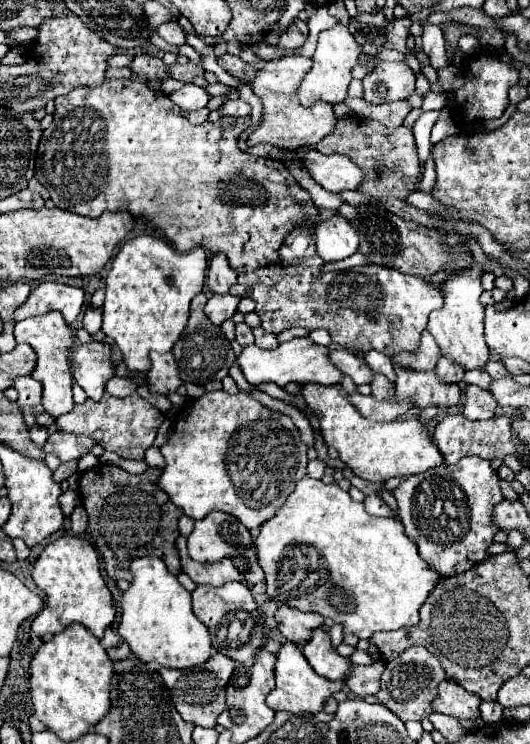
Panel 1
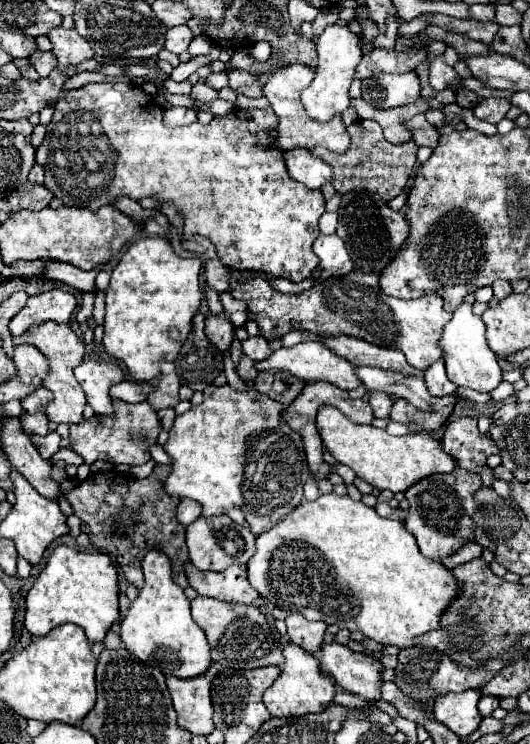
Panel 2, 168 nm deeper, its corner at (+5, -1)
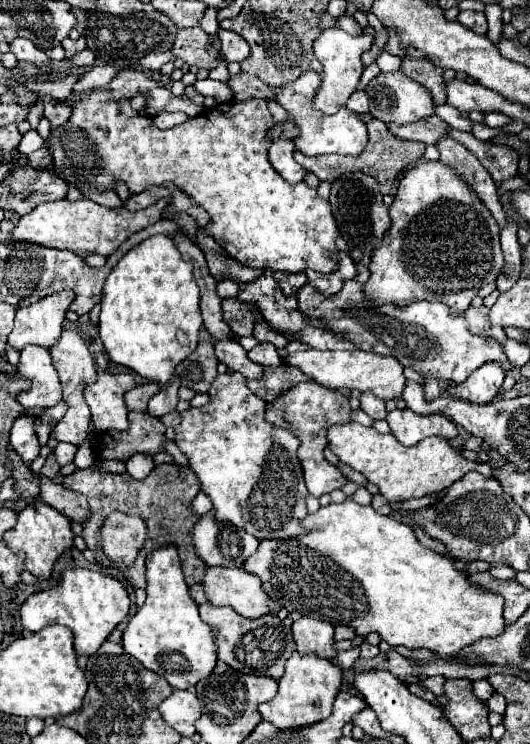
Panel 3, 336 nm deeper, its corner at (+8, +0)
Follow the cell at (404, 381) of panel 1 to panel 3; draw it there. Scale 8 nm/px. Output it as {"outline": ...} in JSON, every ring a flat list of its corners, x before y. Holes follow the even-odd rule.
{"outline":[[394,409,388,413,386,421,402,445,416,445,430,435,452,439,458,433,456,425,440,413,416,415,410,409]]}

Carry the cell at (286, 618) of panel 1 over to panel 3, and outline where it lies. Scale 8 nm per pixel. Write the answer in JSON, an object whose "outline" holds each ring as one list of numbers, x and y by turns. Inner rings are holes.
{"outline":[[300,617,292,625,292,635,294,635,296,651,300,651,302,655,316,655,324,659,336,657,336,651,332,649,334,627,328,621]]}

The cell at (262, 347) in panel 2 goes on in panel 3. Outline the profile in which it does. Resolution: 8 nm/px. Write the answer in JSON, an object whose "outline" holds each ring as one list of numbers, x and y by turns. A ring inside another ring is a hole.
{"outline":[[258,343,254,349,248,351,248,357,258,365,270,365,270,367,282,365,282,361,276,353,276,347,270,343]]}

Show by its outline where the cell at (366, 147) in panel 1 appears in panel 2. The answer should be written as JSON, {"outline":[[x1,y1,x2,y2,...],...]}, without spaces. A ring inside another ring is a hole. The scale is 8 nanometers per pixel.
{"outline":[[357,120,349,126,351,134,351,148,347,154,335,154,327,148,315,148,311,154,315,158,323,158,323,162,329,162,333,170,333,186,339,194,345,194,349,190,355,190,357,186,363,186,371,192,377,192,383,200,391,200,397,194,405,192,405,186,413,174,415,162,417,162,417,144,405,142,405,144,391,144,385,140,381,126,375,120]]}

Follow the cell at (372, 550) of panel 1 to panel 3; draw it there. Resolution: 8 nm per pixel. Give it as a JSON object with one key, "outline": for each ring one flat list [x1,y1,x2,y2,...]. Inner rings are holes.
{"outline":[[346,499,342,503,330,503,326,507,320,507,316,513,308,513,302,521,302,529,306,529,306,533,302,533,300,537,288,537,288,539,266,539,266,541,260,541,258,545,258,551,246,559,244,563,244,569,248,573,254,573,262,579,262,589,268,593,268,597,272,597,274,601,278,601,286,611,298,611,300,615,308,615,312,619,320,619,320,621,330,621,332,625,346,625,346,627,352,627,360,637,376,631,380,635,382,641,386,641,388,645,392,647,398,647,398,645,404,645,408,649,428,649,428,651,434,651,442,657,456,657,464,647,480,641,480,639,486,639,486,637,498,637,502,631,504,631,504,619,502,619,502,605,504,605,504,599,500,595,494,595,494,593,488,593,488,591,482,591,478,587,472,587,466,579,464,573,460,573,456,567,454,567,454,561,442,557,442,555,436,555,434,551,422,547,414,535,414,531,388,517,388,515,380,515,376,513,370,505,364,507,364,505,358,505,356,501,352,499]]}

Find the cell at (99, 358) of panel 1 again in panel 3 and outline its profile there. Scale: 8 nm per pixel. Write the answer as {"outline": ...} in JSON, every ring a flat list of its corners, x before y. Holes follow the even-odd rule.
{"outline":[[98,371,94,383,84,387,86,403,92,411,92,423,96,429,124,431,128,427,128,409,124,405,124,393,136,383,128,373]]}

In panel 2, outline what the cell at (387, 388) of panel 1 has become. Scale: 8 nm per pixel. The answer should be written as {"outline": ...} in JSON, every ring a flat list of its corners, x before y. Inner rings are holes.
{"outline":[[371,392,369,394,369,404,373,408,375,418,389,418,389,410,391,410,391,398,383,392]]}

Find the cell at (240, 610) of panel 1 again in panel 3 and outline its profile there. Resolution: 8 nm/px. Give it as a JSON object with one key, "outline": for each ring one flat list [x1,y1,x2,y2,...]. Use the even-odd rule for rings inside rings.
{"outline":[[210,603,198,605,198,611,200,611,200,619,214,629,218,661,230,665,232,669,236,669,240,673,272,675,276,679,282,677,284,661,288,659,288,653,292,653,296,649,292,631,288,627,284,627,282,619,278,619,276,615,270,615,270,613,266,617,248,619,248,617,240,617,234,609,214,607]]}

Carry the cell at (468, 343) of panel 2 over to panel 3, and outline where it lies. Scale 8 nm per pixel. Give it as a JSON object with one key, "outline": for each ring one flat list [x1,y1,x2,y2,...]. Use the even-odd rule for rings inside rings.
{"outline":[[488,361,482,367,478,367,476,373,472,373,466,381,462,381,458,385,452,383,448,387,448,393,452,397,460,397,470,403,484,405,484,403,490,403,498,395,504,375,506,373,504,373,504,369,500,369,500,363]]}

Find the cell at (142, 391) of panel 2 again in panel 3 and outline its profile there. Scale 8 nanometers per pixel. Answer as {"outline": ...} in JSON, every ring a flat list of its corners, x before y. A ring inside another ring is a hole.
{"outline":[[145,383,136,385,134,389,130,389,126,395,124,395,124,401,126,401,126,407,130,411,144,411,150,397,156,395,160,391,160,385,158,383]]}

